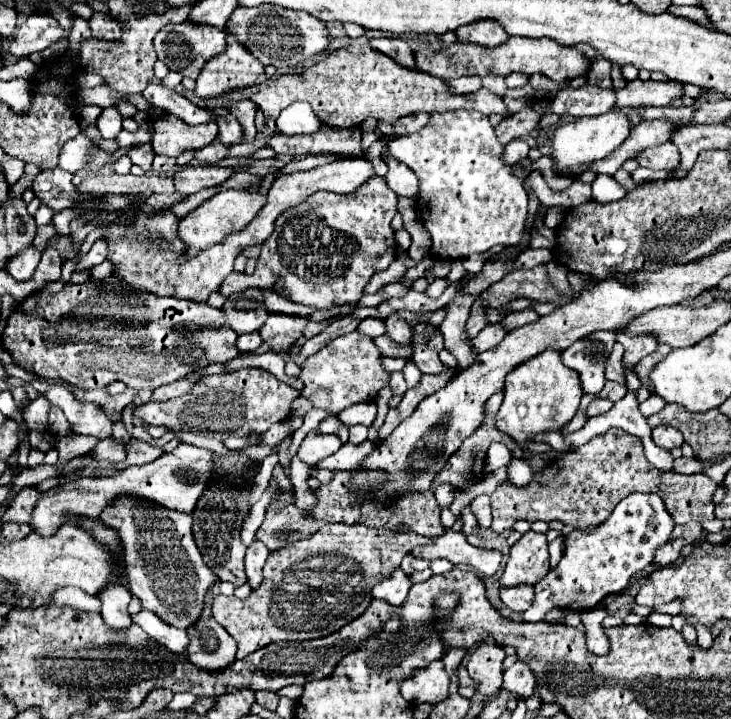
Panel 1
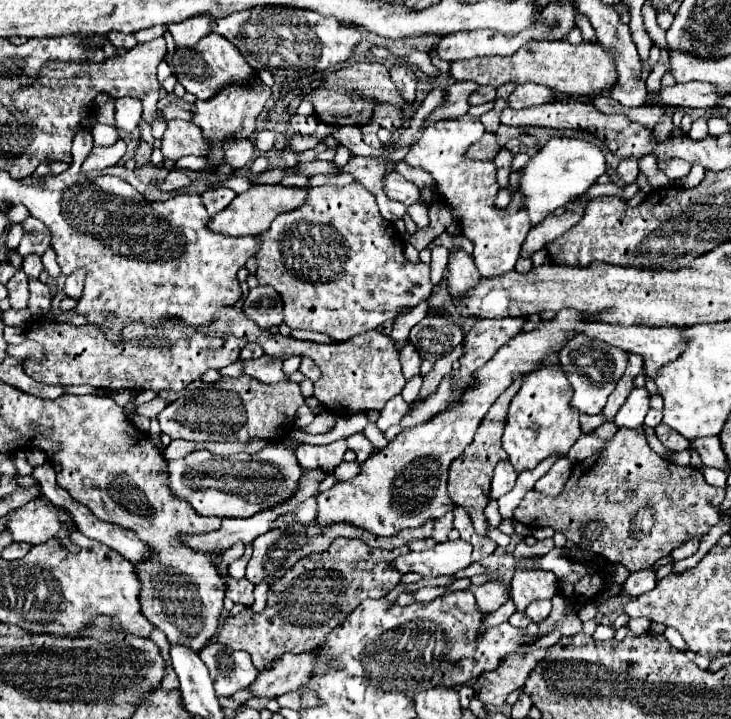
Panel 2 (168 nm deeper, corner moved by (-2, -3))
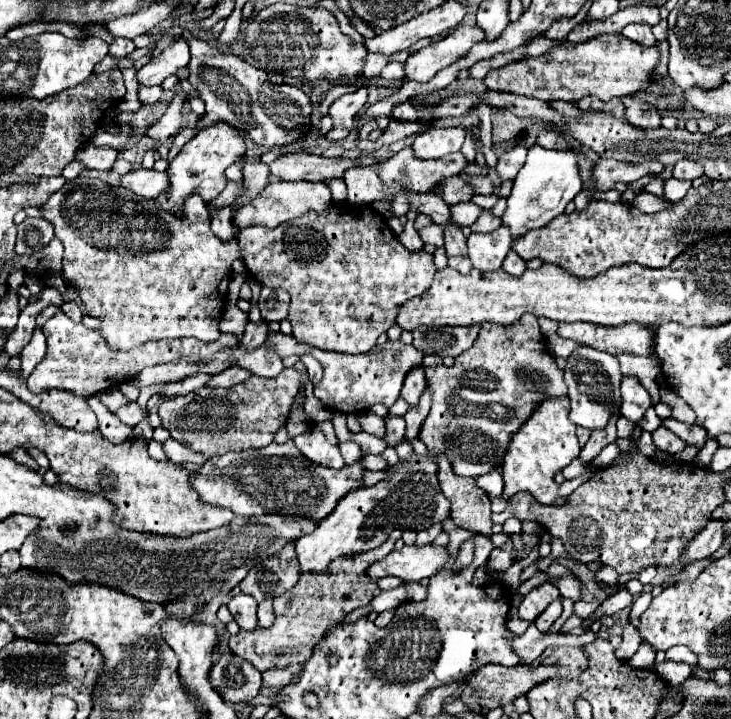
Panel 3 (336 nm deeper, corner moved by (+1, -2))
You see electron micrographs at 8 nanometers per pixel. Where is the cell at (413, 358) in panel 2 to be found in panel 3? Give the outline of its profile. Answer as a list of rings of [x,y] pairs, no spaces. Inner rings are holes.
[[[413,367],[407,377],[405,377],[405,383],[403,383],[403,389],[401,389],[401,397],[409,403],[409,405],[417,405],[419,403],[419,397],[425,389],[425,375],[423,375],[423,367]]]

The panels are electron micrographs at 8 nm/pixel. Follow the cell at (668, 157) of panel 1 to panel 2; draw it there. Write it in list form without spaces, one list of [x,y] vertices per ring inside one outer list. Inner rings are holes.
[[[666,160],[666,162],[658,164],[658,168],[662,168],[664,174],[666,174],[670,180],[680,180],[680,178],[688,176],[692,164],[686,162],[686,160]]]

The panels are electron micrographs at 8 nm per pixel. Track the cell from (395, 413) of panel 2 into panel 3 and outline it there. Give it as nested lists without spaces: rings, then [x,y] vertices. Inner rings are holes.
[[[387,415],[385,417],[385,429],[387,429],[387,445],[389,447],[393,447],[393,445],[397,445],[399,441],[405,439],[405,423],[403,423],[403,417]]]

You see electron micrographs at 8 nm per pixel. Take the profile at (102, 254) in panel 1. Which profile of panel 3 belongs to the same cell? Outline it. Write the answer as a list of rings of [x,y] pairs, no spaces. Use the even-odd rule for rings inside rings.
[[[67,299],[67,301],[61,305],[61,309],[63,309],[63,313],[65,313],[67,317],[71,317],[75,323],[79,323],[81,317],[83,317],[83,311],[81,311],[79,305],[77,305],[75,301],[71,301],[71,299]]]

